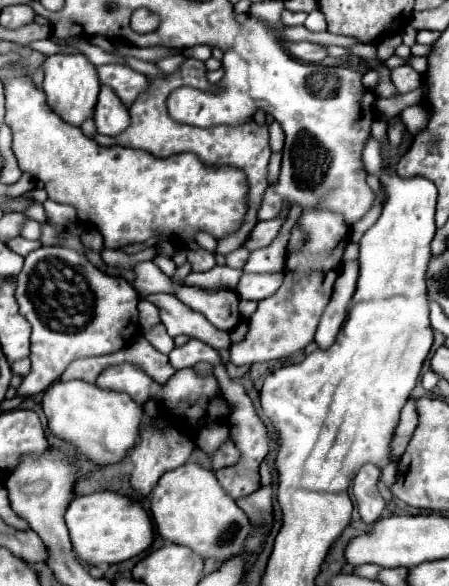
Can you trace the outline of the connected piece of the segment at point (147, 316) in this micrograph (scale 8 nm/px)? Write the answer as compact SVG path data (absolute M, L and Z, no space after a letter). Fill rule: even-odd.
M141 300L139 302L139 322L141 322L143 330L149 330L151 326L159 324L159 310L157 310L157 306L153 306L147 300Z

